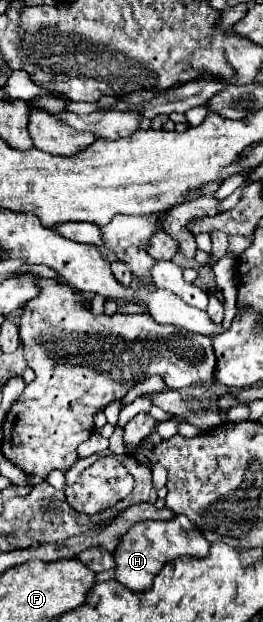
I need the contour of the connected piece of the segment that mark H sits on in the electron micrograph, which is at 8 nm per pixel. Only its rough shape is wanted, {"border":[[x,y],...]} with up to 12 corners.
{"border":[[185,516],[145,520],[121,536],[117,582],[151,588],[167,562],[209,554]]}

